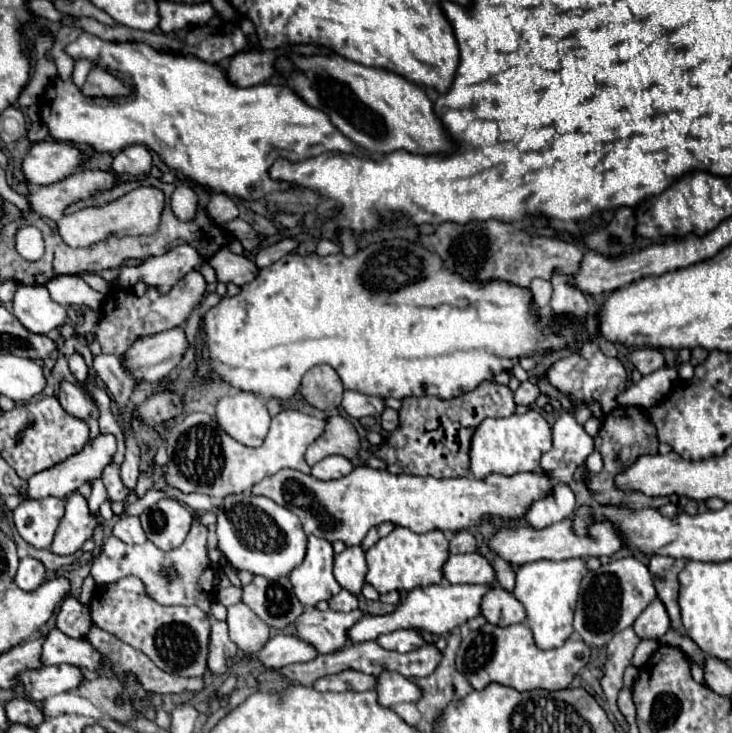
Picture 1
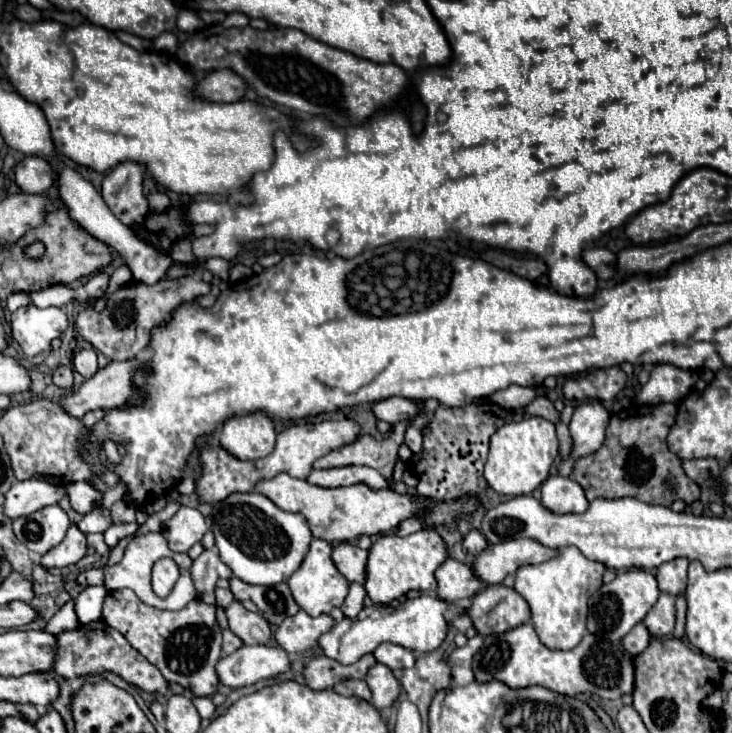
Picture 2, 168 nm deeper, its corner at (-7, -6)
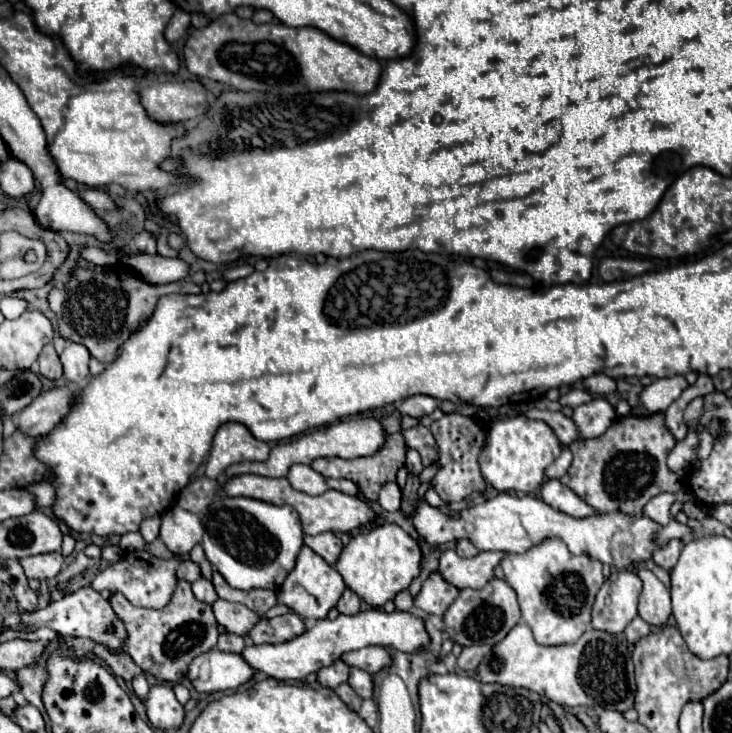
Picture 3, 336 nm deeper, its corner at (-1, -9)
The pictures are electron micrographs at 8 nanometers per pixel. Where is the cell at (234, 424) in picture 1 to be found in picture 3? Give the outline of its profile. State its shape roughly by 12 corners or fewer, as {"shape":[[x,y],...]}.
{"shape":[[228,422],[214,436],[206,476],[220,478],[244,460],[264,462],[268,444],[244,424]]}

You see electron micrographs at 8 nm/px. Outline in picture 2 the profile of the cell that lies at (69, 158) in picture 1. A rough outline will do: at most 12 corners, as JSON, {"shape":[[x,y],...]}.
{"shape":[[24,157],[16,183],[24,193],[44,193],[56,181],[44,157]]}

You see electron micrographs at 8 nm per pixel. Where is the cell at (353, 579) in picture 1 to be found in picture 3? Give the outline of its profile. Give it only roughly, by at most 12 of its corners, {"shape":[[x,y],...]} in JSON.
{"shape":[[334,532],[304,536],[304,544],[334,564],[342,540]]}

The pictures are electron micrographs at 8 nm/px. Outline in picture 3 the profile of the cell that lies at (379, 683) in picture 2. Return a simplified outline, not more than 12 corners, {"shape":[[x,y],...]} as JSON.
{"shape":[[350,668],[348,684],[360,698],[372,698],[372,676]]}

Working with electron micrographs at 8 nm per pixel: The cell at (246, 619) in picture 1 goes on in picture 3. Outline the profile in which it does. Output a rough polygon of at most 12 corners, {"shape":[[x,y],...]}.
{"shape":[[218,598],[212,604],[218,624],[246,636],[258,614]]}

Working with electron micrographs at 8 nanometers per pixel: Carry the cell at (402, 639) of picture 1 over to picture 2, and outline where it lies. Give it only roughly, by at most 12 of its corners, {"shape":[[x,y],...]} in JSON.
{"shape":[[382,643],[374,657],[392,671],[414,667],[414,651]]}

